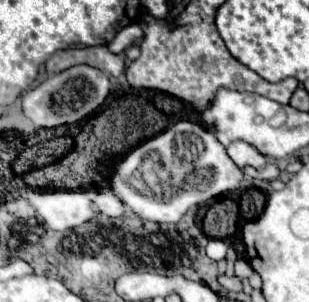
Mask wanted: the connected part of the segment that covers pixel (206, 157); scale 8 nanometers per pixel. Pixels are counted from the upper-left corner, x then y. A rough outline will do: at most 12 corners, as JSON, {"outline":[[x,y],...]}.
{"outline":[[180,121],[130,151],[110,187],[176,223],[238,189],[212,131]]}

